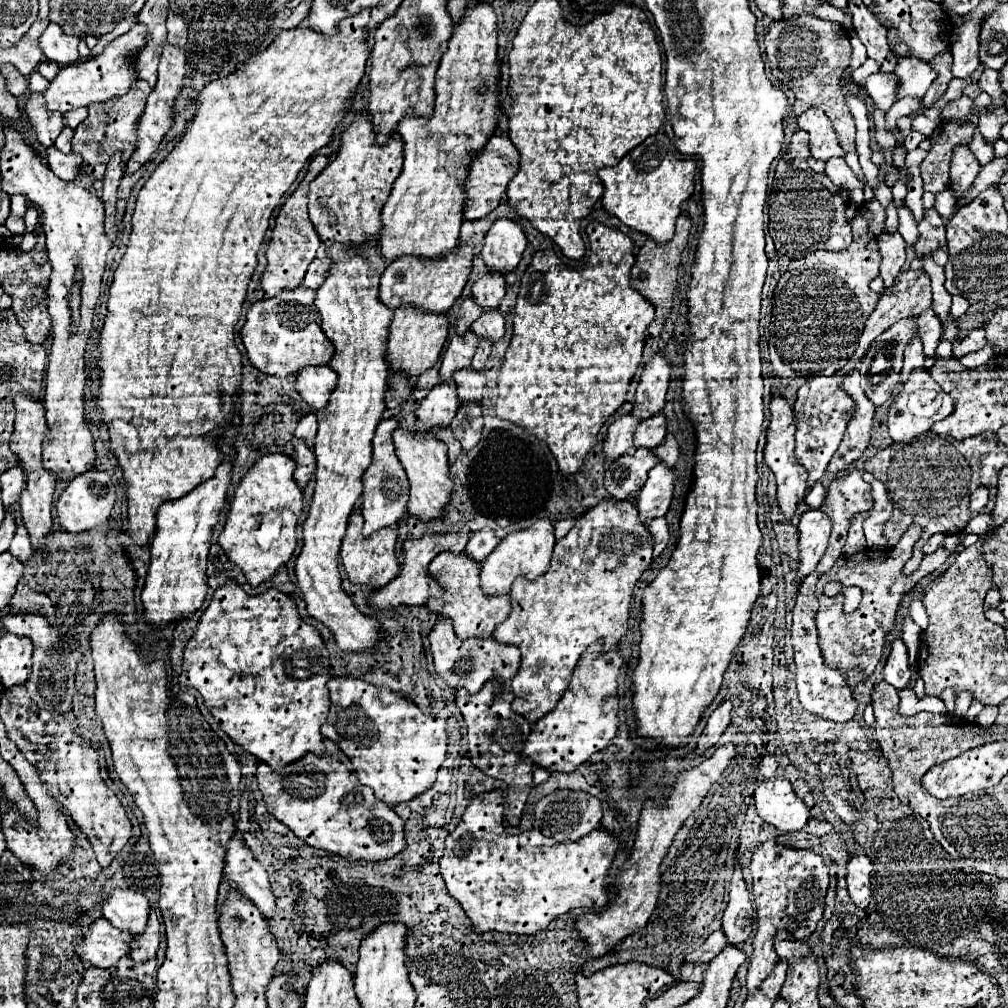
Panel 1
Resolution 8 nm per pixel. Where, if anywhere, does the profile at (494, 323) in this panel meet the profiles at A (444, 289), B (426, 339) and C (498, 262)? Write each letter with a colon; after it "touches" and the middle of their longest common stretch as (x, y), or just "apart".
A: apart
B: apart
C: apart

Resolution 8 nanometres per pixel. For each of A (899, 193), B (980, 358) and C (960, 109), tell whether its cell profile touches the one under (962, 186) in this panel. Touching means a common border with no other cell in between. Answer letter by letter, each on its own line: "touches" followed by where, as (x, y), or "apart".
A: apart
B: apart
C: apart

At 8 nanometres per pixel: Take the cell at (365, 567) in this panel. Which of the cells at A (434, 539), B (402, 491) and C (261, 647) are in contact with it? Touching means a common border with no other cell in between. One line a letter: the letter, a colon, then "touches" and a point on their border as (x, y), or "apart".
A: touches (392, 579)
B: touches (373, 532)
C: apart

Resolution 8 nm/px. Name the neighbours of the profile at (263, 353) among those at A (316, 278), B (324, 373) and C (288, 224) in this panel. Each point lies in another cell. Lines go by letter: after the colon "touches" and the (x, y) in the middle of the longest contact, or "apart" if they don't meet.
A: touches (307, 288)
B: touches (311, 366)
C: touches (282, 291)

